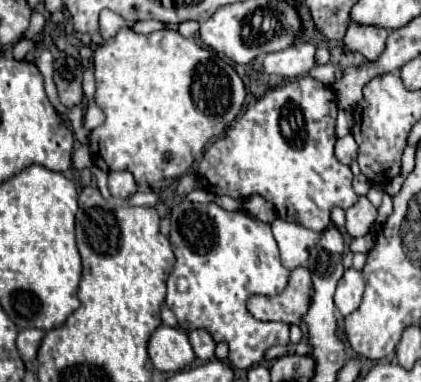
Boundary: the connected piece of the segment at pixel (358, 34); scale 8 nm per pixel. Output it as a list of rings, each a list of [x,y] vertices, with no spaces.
[[[350,24],[348,32],[344,36],[344,46],[350,52],[360,52],[364,54],[366,60],[376,60],[386,48],[386,38],[388,38],[386,28],[376,28],[376,26],[358,26]]]

